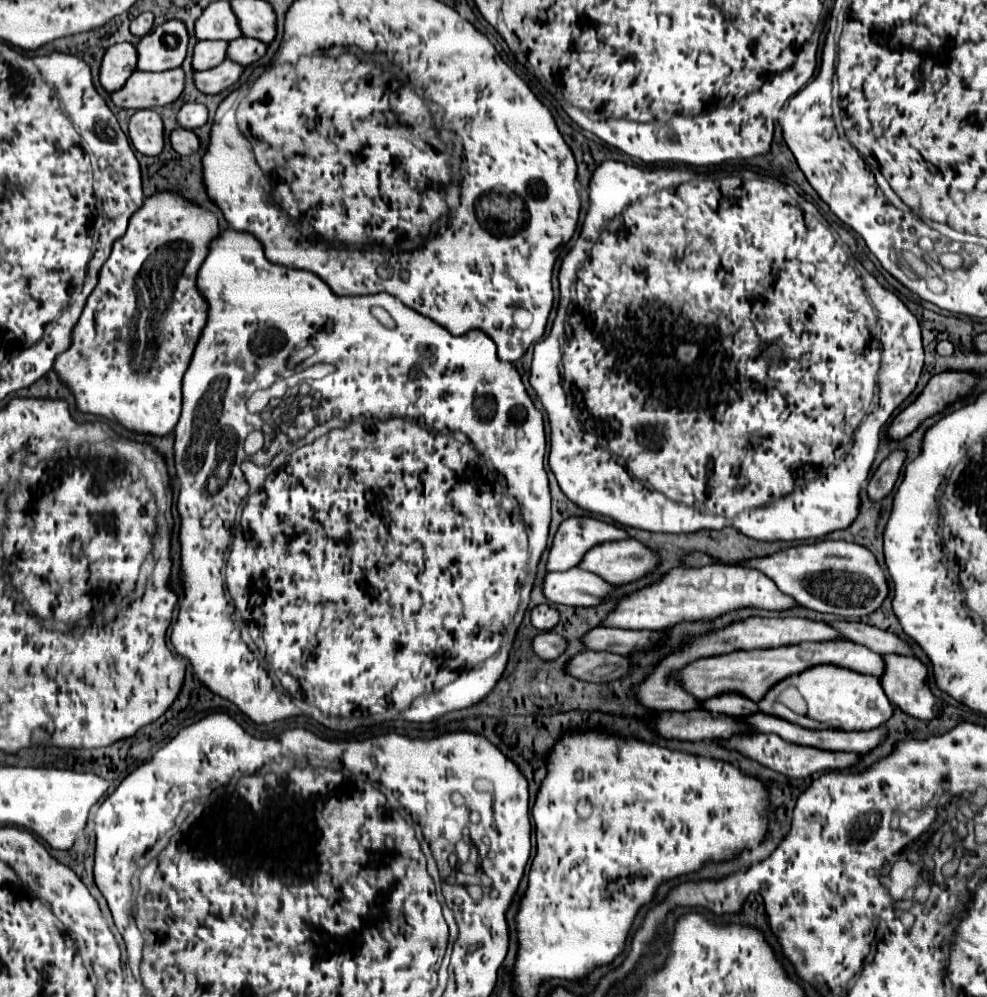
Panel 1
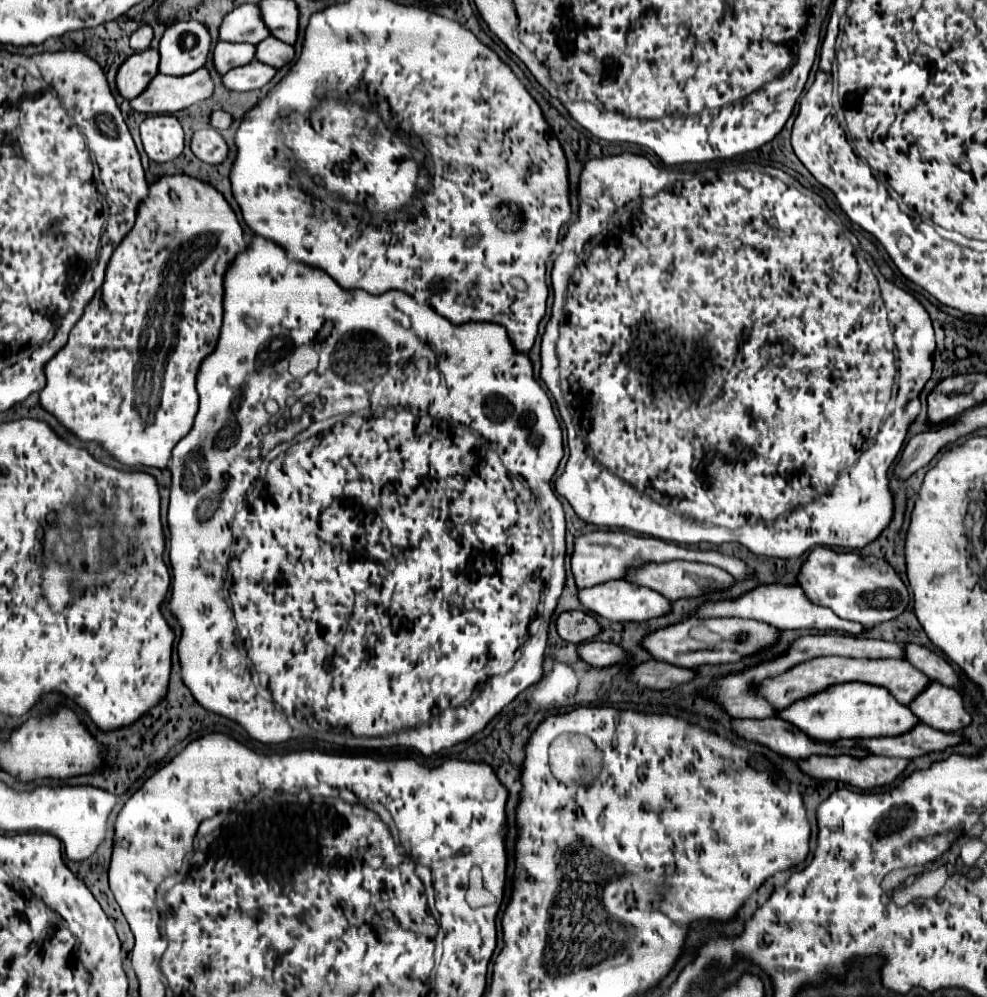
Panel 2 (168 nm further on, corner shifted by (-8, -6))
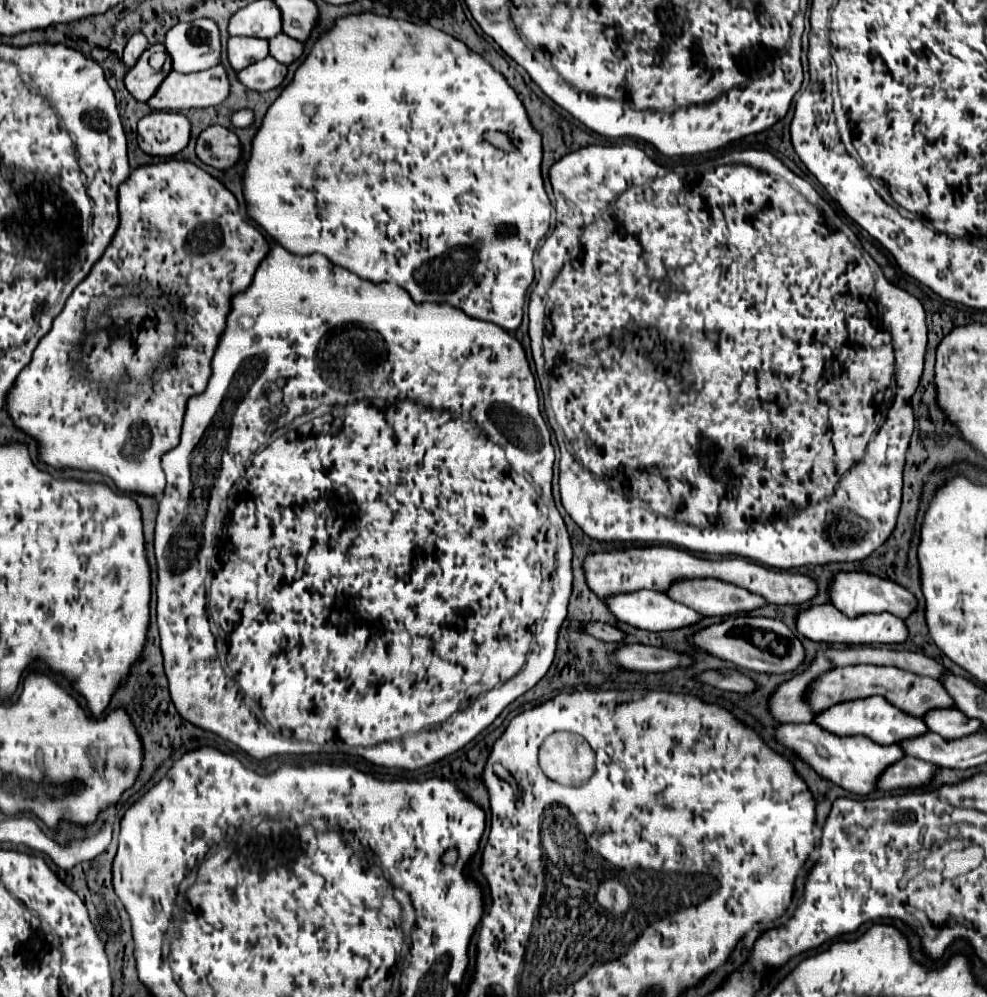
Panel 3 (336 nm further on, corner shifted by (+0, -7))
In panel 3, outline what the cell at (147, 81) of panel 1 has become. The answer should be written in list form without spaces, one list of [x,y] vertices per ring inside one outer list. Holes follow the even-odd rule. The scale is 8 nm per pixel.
[[[223,65],[205,69],[205,71],[197,71],[197,73],[177,73],[171,71],[167,75],[167,79],[161,83],[161,87],[157,89],[157,93],[147,101],[149,107],[159,109],[159,111],[183,111],[183,109],[191,109],[191,107],[213,107],[213,105],[221,105],[227,97],[229,97],[229,75],[227,69]]]

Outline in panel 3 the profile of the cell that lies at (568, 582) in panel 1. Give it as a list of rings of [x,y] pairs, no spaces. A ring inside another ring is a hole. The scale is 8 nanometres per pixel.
[[[635,591],[635,593],[627,593],[627,595],[613,595],[605,601],[607,601],[607,607],[611,609],[611,613],[619,621],[623,621],[631,627],[637,627],[637,629],[645,629],[645,631],[673,631],[673,629],[681,629],[681,627],[693,627],[695,623],[699,623],[703,619],[691,607],[677,603],[659,591]]]

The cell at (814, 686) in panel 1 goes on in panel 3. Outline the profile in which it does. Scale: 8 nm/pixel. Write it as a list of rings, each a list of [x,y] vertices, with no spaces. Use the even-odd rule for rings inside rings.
[[[871,697],[871,699],[857,699],[857,701],[847,701],[839,703],[837,707],[831,707],[829,711],[823,711],[815,717],[815,723],[819,723],[823,729],[835,733],[835,735],[865,735],[871,741],[879,745],[893,745],[903,739],[913,739],[925,735],[929,729],[919,717],[911,717],[903,711],[899,711],[895,705],[887,703],[887,699],[881,697]]]

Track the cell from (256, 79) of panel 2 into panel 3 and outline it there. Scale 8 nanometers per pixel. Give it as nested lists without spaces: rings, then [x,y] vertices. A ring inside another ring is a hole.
[[[261,59],[243,71],[239,71],[239,79],[243,85],[255,91],[271,91],[283,83],[287,77],[287,65],[279,63],[277,59]]]

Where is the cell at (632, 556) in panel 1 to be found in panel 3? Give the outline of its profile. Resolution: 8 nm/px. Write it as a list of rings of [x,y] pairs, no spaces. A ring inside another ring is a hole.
[[[685,579],[681,583],[675,583],[671,591],[667,591],[667,595],[679,603],[685,603],[701,615],[713,617],[733,615],[739,611],[749,613],[767,605],[761,595],[719,579]]]

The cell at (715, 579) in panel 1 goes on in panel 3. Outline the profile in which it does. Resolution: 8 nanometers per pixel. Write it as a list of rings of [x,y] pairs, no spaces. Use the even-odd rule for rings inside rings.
[[[815,605],[799,613],[797,629],[801,635],[805,635],[811,641],[827,643],[827,645],[893,645],[893,643],[905,643],[907,641],[907,625],[903,619],[891,615],[891,613],[873,613],[873,615],[857,615],[847,617],[839,613],[833,605]]]

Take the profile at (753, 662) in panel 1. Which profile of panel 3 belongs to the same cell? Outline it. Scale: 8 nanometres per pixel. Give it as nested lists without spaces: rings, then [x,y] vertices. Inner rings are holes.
[[[877,665],[835,667],[809,687],[809,701],[817,713],[821,713],[837,703],[867,699],[873,695],[885,697],[891,705],[899,707],[901,711],[905,711],[913,717],[923,717],[923,715],[927,715],[927,711],[933,711],[933,709],[955,707],[955,701],[949,697],[949,693],[945,691],[945,687],[939,681],[935,681],[931,677],[901,671],[897,667],[877,667]]]

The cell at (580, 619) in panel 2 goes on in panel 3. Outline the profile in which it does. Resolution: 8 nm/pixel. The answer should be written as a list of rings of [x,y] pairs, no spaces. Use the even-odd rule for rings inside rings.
[[[585,623],[585,627],[583,627],[589,635],[593,635],[593,637],[597,637],[597,639],[601,639],[601,641],[611,641],[611,643],[621,643],[627,635],[625,635],[625,631],[621,631],[621,629],[617,629],[617,627],[611,627],[611,625],[607,625],[607,623]]]

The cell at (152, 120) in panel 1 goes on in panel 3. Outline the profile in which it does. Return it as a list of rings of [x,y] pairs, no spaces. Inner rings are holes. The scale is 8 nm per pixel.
[[[153,111],[137,125],[139,147],[157,157],[173,157],[187,147],[191,137],[191,121],[181,113]]]

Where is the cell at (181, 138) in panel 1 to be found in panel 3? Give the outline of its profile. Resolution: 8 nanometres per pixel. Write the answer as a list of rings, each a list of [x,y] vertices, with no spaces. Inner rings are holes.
[[[221,125],[207,127],[199,135],[195,151],[203,163],[215,169],[229,169],[241,157],[241,145],[237,133]]]

